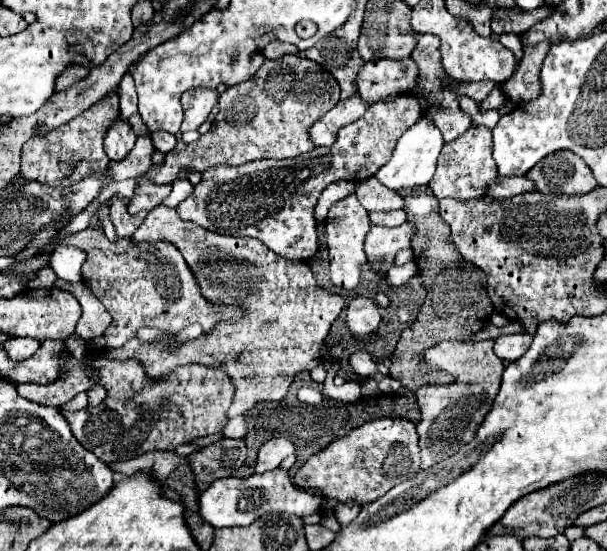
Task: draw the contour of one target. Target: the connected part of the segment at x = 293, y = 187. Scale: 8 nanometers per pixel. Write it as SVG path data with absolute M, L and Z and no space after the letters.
M401 95L389 103L373 103L365 115L339 129L331 147L315 147L293 159L257 159L245 165L213 165L201 173L201 183L177 205L177 215L207 231L255 237L285 259L305 261L317 249L313 209L319 195L333 181L365 181L373 177L391 157L399 137L421 117L415 95Z

